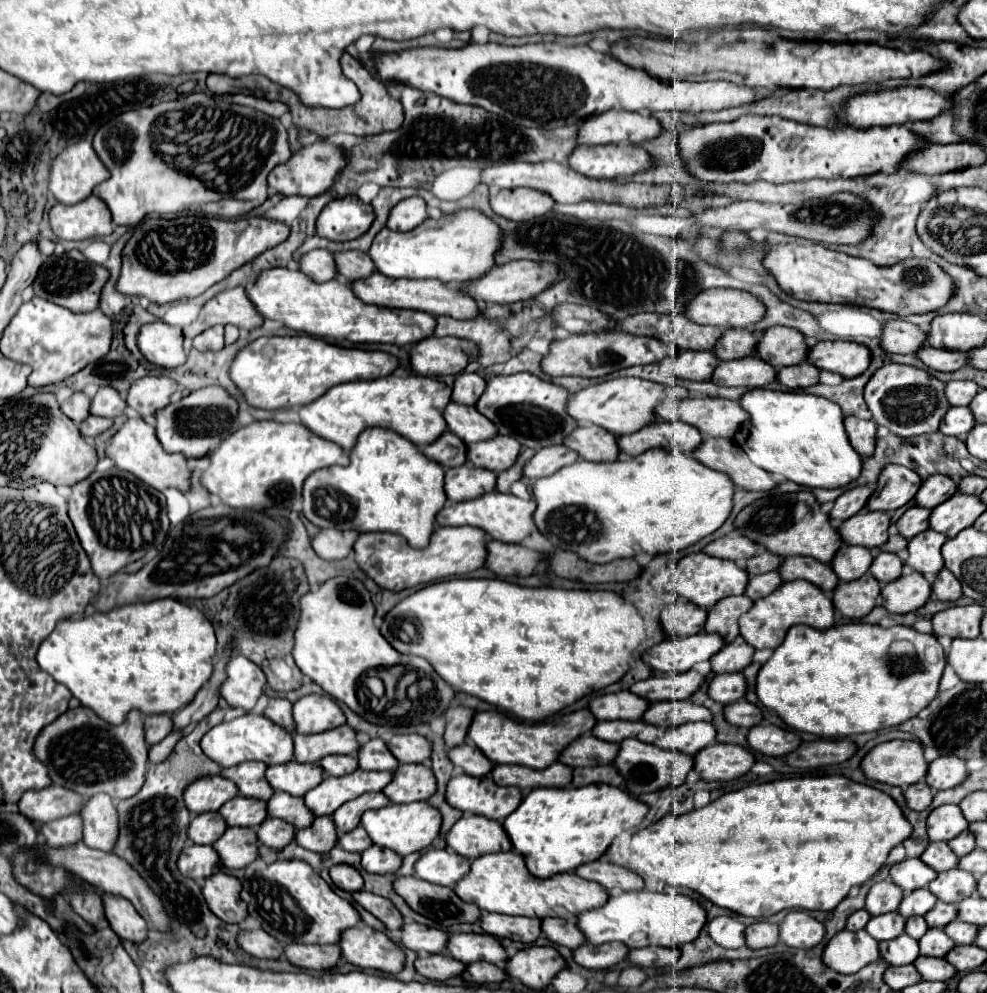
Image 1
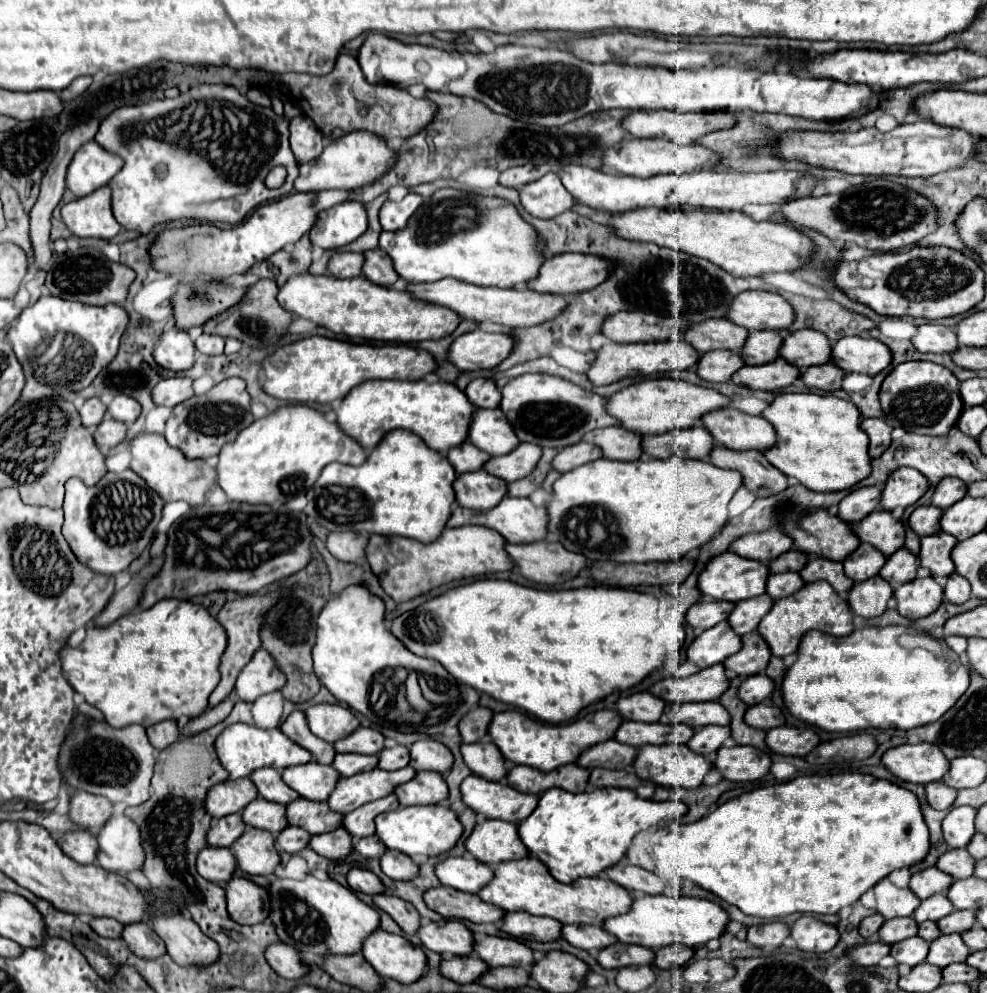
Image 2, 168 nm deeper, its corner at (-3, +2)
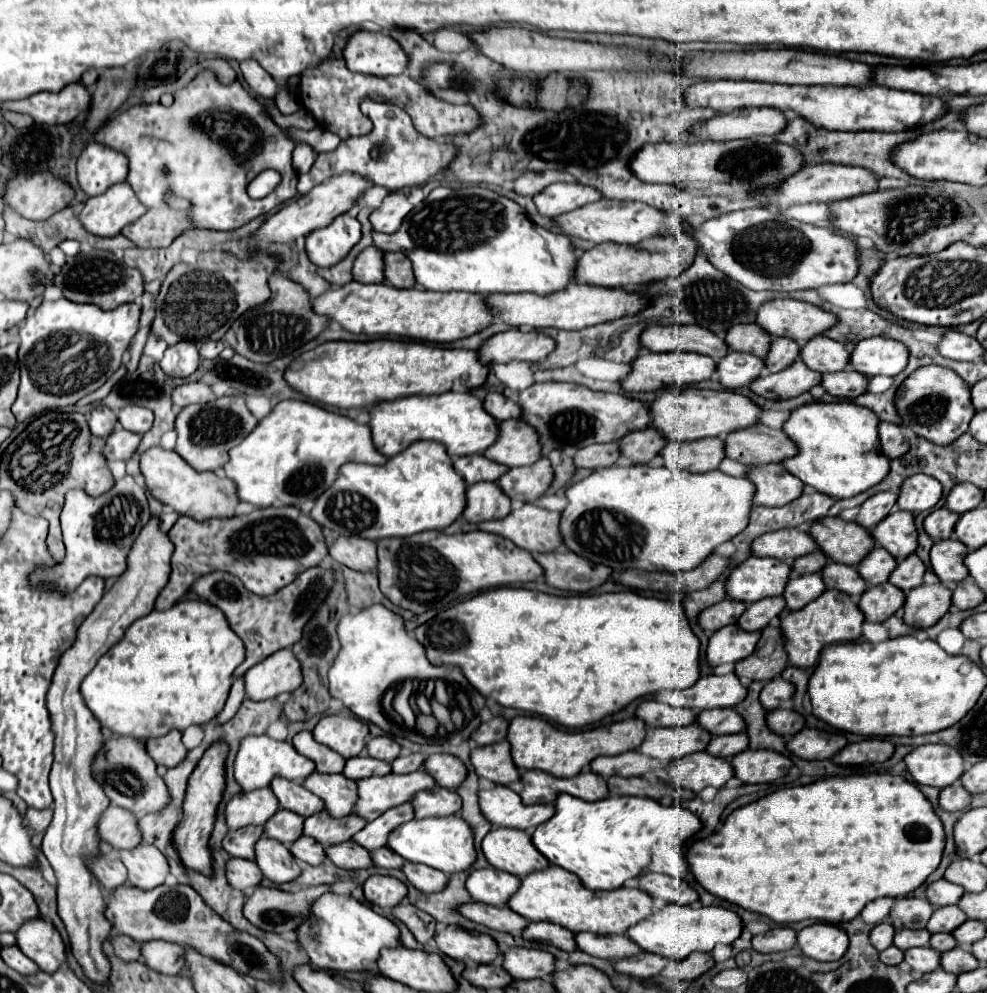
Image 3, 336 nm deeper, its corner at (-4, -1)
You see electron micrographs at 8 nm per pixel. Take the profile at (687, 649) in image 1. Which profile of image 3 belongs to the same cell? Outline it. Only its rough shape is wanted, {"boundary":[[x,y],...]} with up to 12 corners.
{"boundary":[[718,629],[708,663],[736,663],[752,655],[762,631]]}

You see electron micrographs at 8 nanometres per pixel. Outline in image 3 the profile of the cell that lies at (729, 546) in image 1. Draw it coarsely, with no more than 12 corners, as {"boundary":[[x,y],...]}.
{"boundary":[[800,529],[772,531],[752,543],[756,557],[788,563],[816,549]]}

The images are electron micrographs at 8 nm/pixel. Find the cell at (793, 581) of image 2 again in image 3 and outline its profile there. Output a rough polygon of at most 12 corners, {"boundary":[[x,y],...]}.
{"boundary":[[820,573],[794,577],[786,609],[798,611],[826,591]]}

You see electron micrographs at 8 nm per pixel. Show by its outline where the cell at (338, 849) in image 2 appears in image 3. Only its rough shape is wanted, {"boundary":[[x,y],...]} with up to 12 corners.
{"boundary":[[356,841],[326,847],[326,855],[342,869],[370,869],[370,851]]}

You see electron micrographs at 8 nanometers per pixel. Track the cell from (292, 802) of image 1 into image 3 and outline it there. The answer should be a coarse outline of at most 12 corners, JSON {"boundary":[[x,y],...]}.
{"boundary":[[322,811],[304,821],[304,835],[326,847],[350,841],[366,819]]}

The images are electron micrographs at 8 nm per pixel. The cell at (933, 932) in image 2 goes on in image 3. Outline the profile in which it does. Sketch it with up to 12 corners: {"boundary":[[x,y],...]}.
{"boundary":[[950,933],[932,935],[930,947],[938,953],[954,949],[958,943]]}

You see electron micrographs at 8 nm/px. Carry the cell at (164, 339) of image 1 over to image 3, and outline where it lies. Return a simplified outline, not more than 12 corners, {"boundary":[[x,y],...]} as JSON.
{"boundary":[[194,343],[166,349],[160,367],[170,377],[190,377],[200,363]]}

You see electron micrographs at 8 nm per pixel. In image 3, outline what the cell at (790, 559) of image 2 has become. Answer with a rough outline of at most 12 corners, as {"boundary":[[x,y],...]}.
{"boundary":[[822,551],[792,563],[792,577],[818,573],[828,563]]}

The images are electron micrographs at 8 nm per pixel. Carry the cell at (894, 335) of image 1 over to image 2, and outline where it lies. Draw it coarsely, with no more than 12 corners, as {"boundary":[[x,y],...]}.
{"boundary":[[921,324],[911,342],[919,352],[953,352],[955,330]]}

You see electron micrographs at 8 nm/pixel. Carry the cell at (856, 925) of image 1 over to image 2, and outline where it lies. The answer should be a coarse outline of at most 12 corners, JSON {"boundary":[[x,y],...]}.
{"boundary":[[871,914],[861,920],[859,934],[873,938],[885,918],[881,914]]}

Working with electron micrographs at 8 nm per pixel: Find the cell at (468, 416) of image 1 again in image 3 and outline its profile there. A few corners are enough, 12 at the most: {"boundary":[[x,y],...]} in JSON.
{"boundary":[[524,419],[500,423],[484,455],[508,467],[542,459],[542,445]]}

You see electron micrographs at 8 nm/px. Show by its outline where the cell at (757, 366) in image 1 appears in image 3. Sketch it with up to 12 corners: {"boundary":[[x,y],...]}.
{"boundary":[[802,359],[764,373],[750,389],[766,399],[790,399],[820,385]]}

